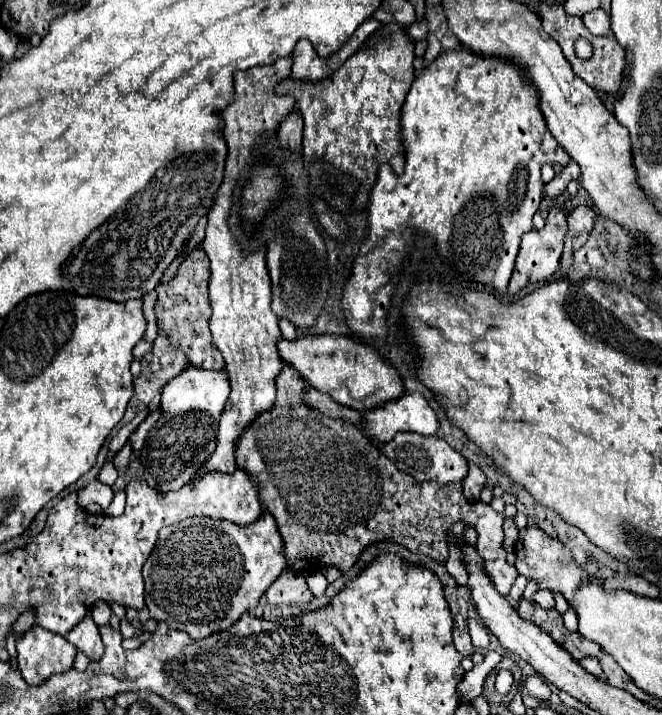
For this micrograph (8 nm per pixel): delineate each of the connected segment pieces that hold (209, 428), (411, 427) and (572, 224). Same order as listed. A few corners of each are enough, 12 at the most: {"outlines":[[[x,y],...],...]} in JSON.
{"outlines":[[[186,367],[162,389],[140,461],[160,491],[216,449],[226,371]],[[420,391],[364,413],[378,441],[398,431],[436,435],[440,421]],[[576,207],[568,217],[568,233],[560,271],[568,273],[572,253],[586,241],[594,225],[594,209]]]}

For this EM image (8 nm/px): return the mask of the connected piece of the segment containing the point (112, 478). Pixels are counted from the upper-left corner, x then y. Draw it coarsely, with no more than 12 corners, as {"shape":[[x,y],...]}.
{"shape":[[113,458],[106,461],[98,478],[112,486],[118,477]]}

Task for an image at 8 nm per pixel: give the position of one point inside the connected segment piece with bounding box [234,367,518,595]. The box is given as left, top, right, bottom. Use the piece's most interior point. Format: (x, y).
(333, 494)

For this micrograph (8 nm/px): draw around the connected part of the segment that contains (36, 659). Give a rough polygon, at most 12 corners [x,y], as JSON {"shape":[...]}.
{"shape":[[34,625],[18,647],[18,669],[40,685],[72,669],[76,647]]}

